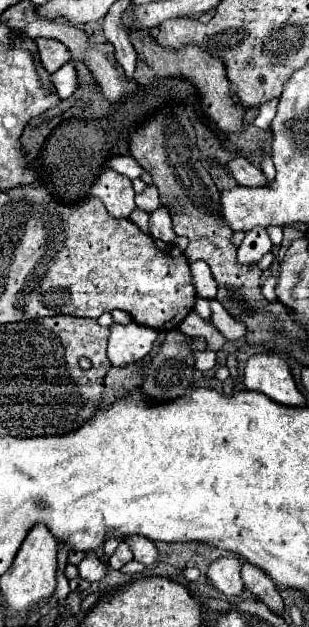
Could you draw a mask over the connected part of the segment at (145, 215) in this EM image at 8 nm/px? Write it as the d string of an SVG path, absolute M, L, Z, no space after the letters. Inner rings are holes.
M134 209L132 211L132 215L130 215L130 221L136 225L136 227L140 227L140 231L144 231L144 233L148 233L150 231L150 213L148 211L142 211L142 209Z

